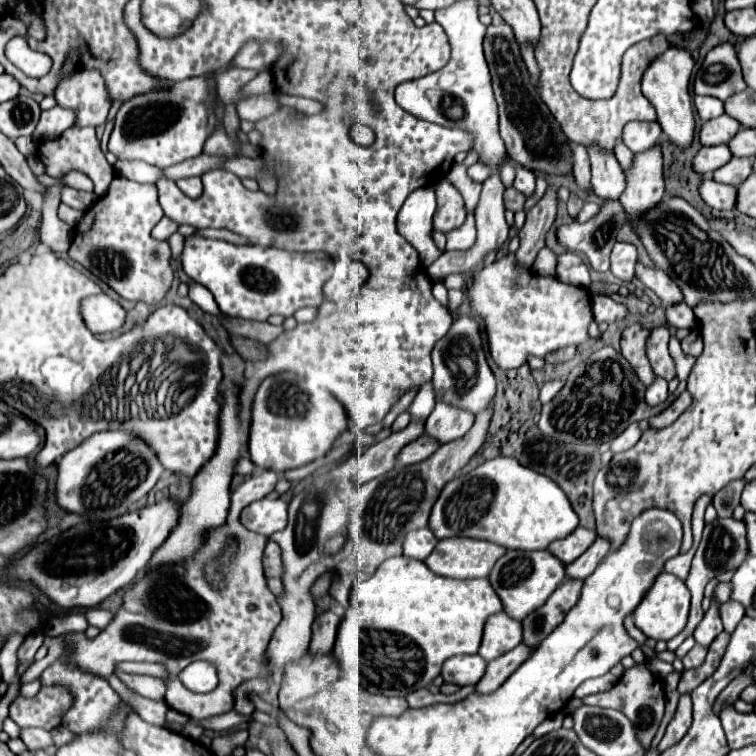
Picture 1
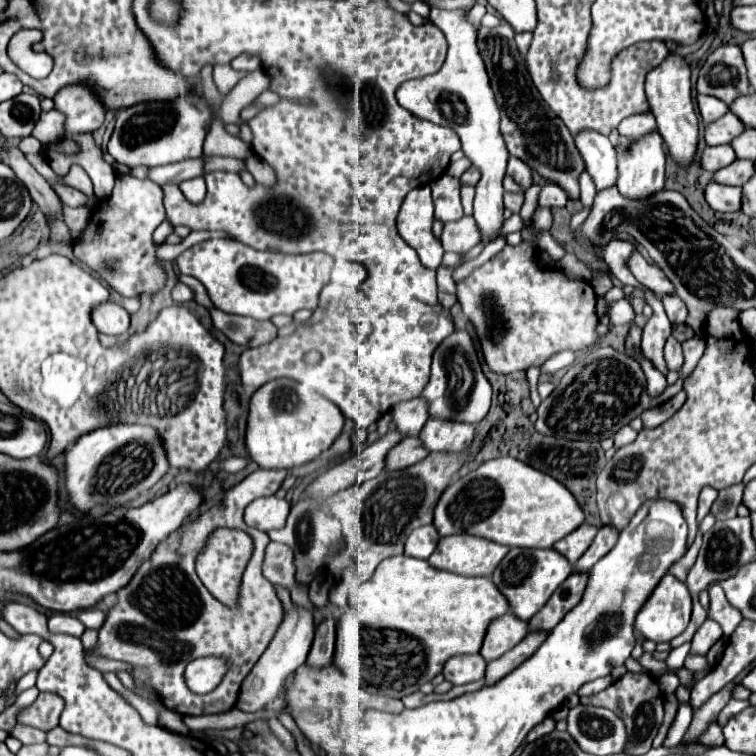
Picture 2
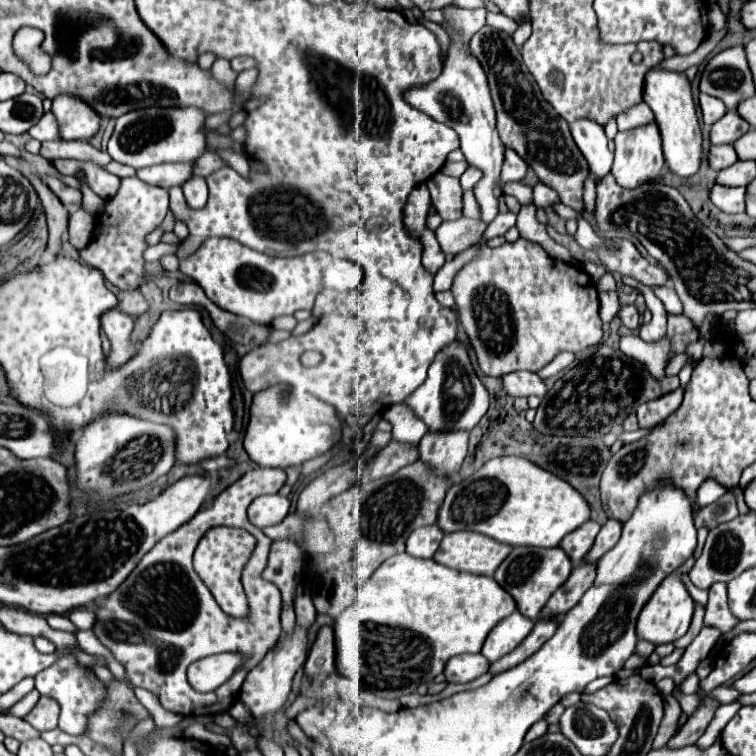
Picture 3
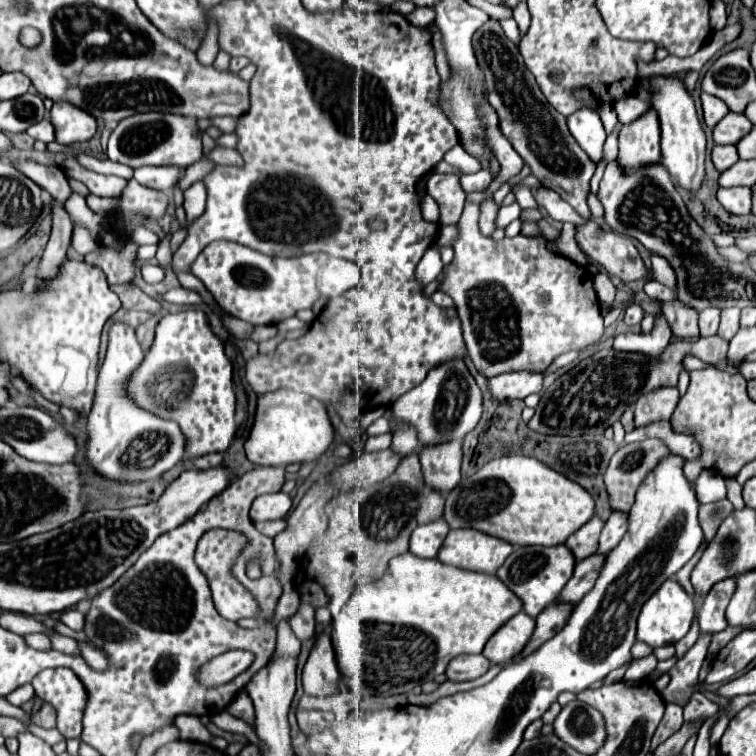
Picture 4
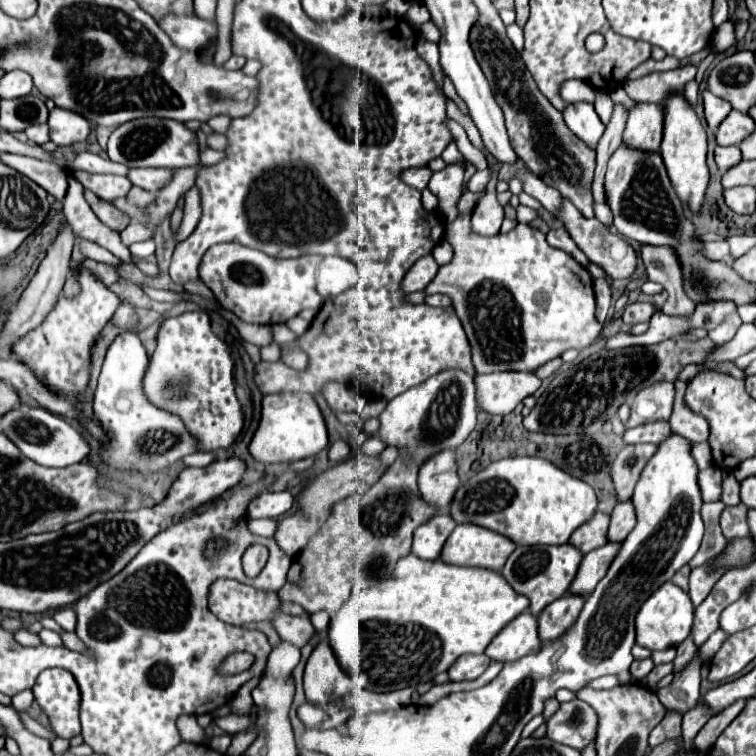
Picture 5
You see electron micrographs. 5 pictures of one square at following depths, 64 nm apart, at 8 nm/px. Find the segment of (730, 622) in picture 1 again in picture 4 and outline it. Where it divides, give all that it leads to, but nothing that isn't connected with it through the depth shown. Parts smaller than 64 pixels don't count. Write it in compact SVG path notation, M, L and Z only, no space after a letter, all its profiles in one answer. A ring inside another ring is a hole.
M736 576L730 578L730 580L722 580L722 582L712 586L702 608L698 610L698 622L700 622L702 632L716 634L716 632L722 632L724 628L728 628L726 606L732 598L734 584L736 584Z

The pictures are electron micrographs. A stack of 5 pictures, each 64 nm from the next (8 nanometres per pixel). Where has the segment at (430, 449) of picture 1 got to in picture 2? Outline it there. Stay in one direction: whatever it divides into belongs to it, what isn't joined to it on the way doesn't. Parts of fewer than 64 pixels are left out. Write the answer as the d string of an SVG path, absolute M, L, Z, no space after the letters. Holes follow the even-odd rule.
M418 436L404 438L398 446L394 446L386 456L386 470L402 470L408 468L428 456L422 440Z

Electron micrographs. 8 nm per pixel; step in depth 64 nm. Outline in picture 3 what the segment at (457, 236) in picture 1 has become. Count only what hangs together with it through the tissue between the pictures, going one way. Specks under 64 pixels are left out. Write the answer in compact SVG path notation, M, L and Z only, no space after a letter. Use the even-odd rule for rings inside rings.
M458 218L456 222L443 222L438 230L438 242L442 246L442 250L446 254L458 254L470 246L474 246L480 236L484 234L484 224L480 220L472 220L472 218Z

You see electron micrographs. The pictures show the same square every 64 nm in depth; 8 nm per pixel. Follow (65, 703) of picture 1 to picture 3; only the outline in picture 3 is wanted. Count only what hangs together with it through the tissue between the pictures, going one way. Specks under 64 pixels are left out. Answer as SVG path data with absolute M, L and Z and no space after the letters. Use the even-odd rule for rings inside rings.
M40 696L38 704L24 716L24 720L43 732L52 730L58 726L59 714L60 706L58 706L58 702L54 698Z

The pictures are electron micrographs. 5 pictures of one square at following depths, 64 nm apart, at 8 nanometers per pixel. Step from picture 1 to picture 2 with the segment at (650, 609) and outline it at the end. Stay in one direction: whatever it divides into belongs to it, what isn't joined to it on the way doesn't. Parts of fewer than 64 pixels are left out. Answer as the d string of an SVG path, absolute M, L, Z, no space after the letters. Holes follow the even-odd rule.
M666 574L658 582L658 586L650 594L650 598L644 602L640 612L636 614L634 628L648 640L670 642L672 638L676 638L678 634L682 634L686 630L686 626L690 622L690 610L692 610L692 598L690 598L686 584L680 582L678 578L674 578L672 574Z

